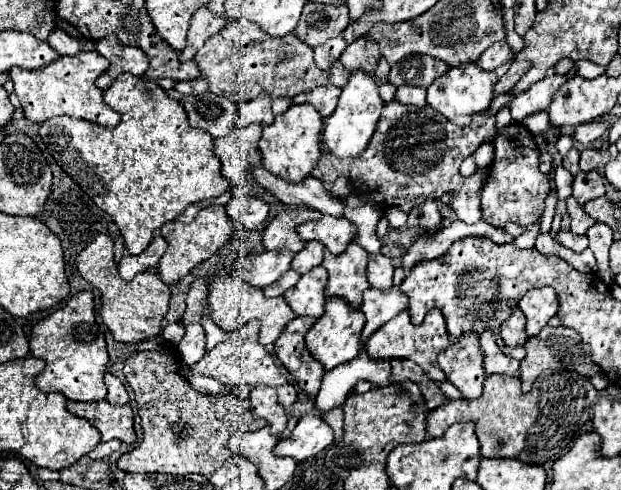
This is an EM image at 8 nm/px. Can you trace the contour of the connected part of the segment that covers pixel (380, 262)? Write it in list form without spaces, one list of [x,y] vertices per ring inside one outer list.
[[[384,254],[368,256],[368,282],[374,288],[380,288],[380,290],[392,288],[392,272],[394,272],[394,266],[388,256]]]

